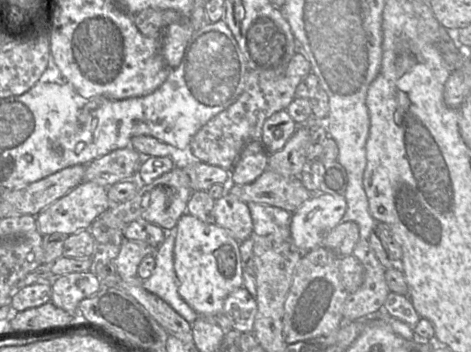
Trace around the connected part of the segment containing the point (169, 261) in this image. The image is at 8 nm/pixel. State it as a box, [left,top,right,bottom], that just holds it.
[143,226,199,323]

